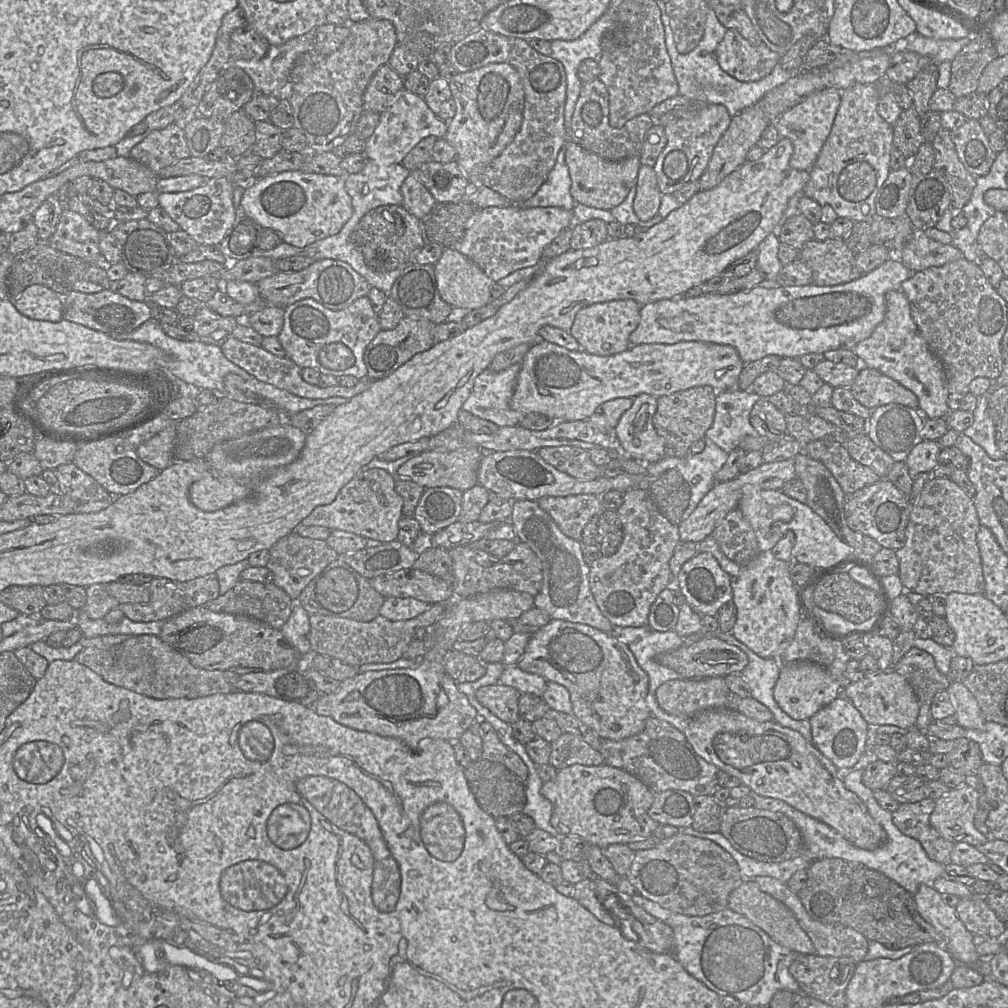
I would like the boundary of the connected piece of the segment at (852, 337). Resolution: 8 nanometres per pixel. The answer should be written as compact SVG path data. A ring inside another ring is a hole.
M892 256L858 279L835 286L813 283L779 287L757 285L734 294L662 299L641 306L639 324L629 341L631 345L681 341L725 344L734 347L744 363L768 355L799 358L836 349L853 351L883 321L886 293L901 290L902 283L912 274L898 257Z

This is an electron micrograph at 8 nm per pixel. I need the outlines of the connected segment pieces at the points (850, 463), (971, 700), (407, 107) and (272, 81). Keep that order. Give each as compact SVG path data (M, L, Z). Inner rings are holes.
M829 445L820 460L838 481L845 494L880 480L872 469L855 461L845 445Z
M952 681L947 689L955 708L957 724L965 729L981 729L986 723L974 695L960 681Z
M406 89L395 94L387 109L380 115L380 121L372 136L365 142L364 153L382 165L401 164L405 156L424 138L434 136L444 138L447 123L438 118L429 108L424 98Z
M311 30L303 35L294 37L281 45L270 45L267 54L260 59L230 59L227 63L240 67L251 77L255 92L266 95L285 95L290 87L290 71L296 59L304 52L313 49L314 32Z

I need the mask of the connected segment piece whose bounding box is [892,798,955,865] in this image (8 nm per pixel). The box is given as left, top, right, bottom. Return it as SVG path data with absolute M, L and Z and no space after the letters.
M925 798L915 803L900 804L893 812L893 822L906 836L918 840L928 857L938 863L951 863L950 854L955 844L946 840L930 824L935 800Z

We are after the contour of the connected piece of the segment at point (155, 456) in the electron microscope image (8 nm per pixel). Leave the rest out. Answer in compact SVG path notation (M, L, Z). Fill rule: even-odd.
M171 423L164 430L135 448L137 455L144 462L159 471L167 468L174 459L175 423Z

